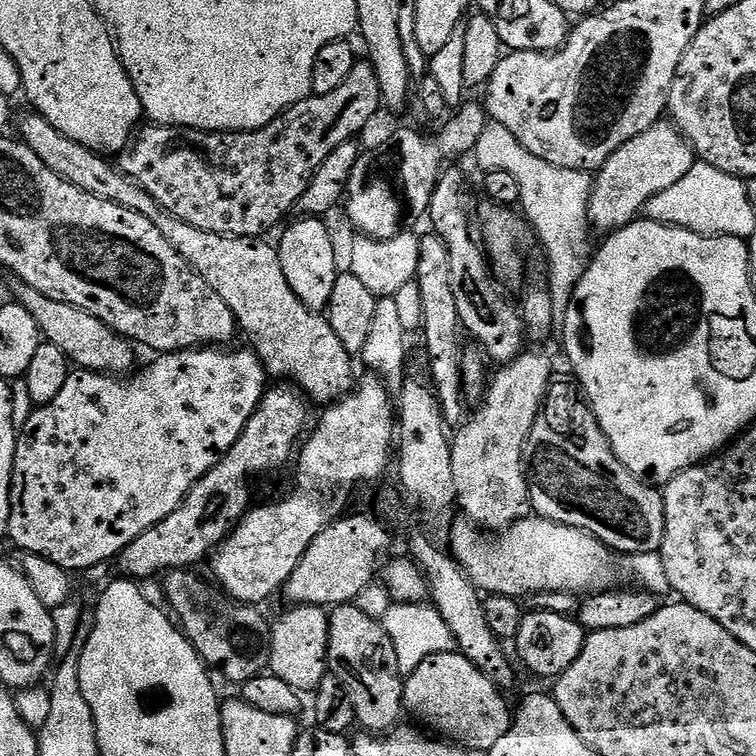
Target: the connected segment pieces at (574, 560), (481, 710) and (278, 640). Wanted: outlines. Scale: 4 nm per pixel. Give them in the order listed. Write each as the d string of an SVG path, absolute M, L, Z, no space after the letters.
M532 514L527 520L519 520L511 528L495 536L487 530L481 530L467 518L459 518L452 524L452 533L446 539L452 556L462 566L470 582L481 593L493 596L515 596L527 598L541 592L566 592L569 594L591 594L606 592L617 587L616 564L613 553L608 547L591 536L589 532L578 530L574 526L559 524L553 520L544 520Z
M459 650L426 658L404 682L407 715L417 716L425 729L433 728L433 733L451 738L468 750L477 748L480 754L487 753L512 725L514 712L511 707L508 709L503 695L500 685L486 678L486 674Z
M297 604L287 609L271 625L270 662L271 675L294 686L301 694L315 693L328 670L328 618L329 613L313 604Z

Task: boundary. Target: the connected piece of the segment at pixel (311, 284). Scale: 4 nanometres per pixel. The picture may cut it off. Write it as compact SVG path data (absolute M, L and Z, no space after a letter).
M296 218L296 221L281 234L280 244L278 243L282 274L286 274L290 290L298 294L298 298L310 311L319 313L327 309L338 275L336 244L324 223L320 218Z

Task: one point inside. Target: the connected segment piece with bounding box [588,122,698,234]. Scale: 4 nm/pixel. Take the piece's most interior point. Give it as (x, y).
(621, 189)

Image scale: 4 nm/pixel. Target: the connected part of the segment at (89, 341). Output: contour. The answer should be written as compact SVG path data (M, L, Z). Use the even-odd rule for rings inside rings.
M13 279L11 283L11 299L33 316L34 322L38 322L41 337L47 343L58 346L58 350L62 350L62 354L66 354L76 368L105 374L128 374L133 371L132 363L136 360L132 353L133 345L113 328L94 318L94 314L86 314L86 310L78 310L78 306L70 306L66 302L54 302L54 298L38 294L34 286L26 286L26 282L21 280Z

